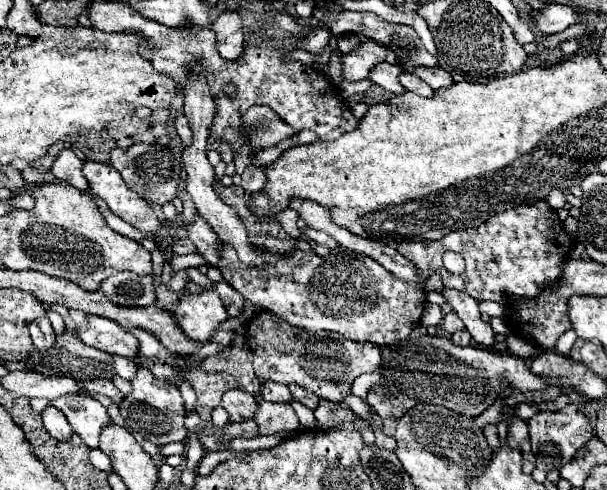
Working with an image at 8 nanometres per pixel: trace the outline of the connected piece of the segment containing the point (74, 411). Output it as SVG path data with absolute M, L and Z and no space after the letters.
M80 392L58 396L50 404L64 412L72 430L86 442L88 448L98 448L98 436L102 426L108 426L112 422L100 402L86 396L86 392Z

